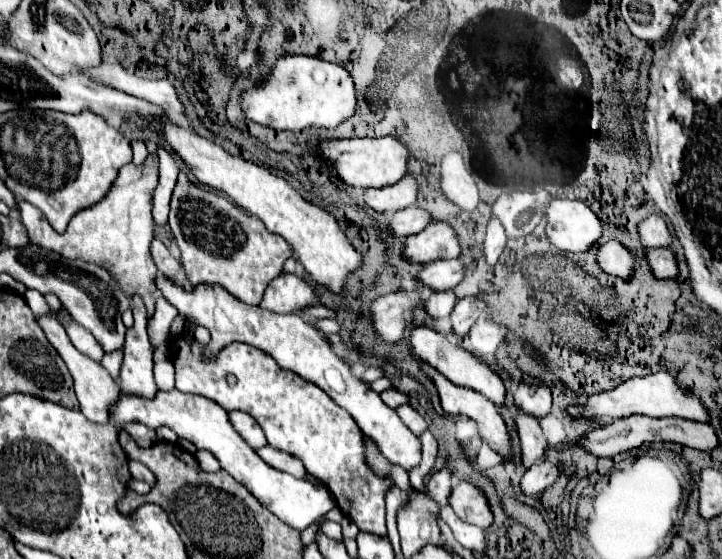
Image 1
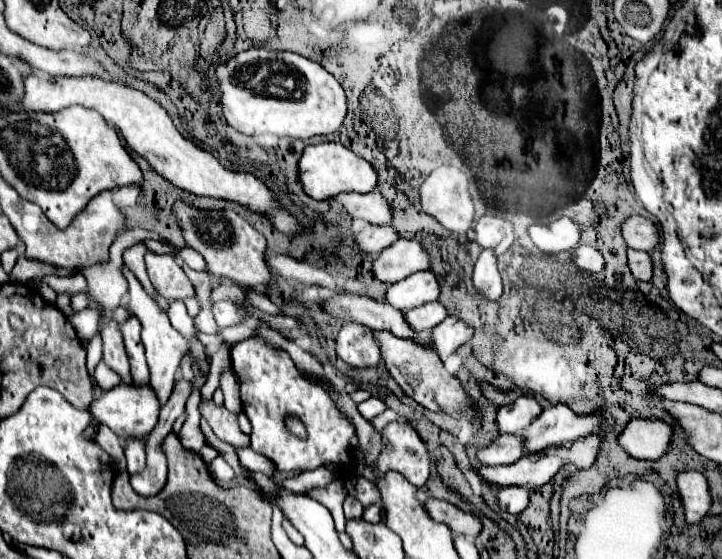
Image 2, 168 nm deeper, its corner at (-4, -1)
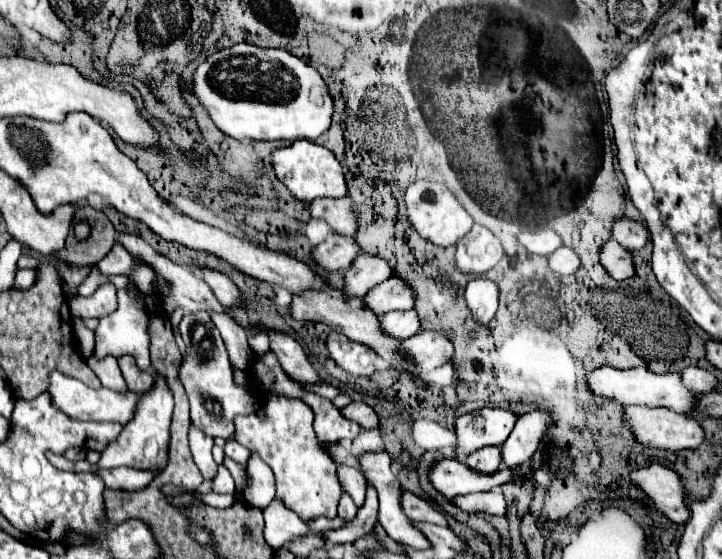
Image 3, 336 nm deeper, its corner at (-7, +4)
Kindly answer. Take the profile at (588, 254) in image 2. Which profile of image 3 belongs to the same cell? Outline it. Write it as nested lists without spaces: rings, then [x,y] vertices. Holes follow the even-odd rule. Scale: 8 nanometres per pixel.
[[[560,246],[560,248],[554,250],[552,254],[548,254],[546,260],[548,260],[550,270],[556,272],[556,274],[560,274],[560,276],[574,274],[574,272],[580,268],[580,258],[578,258],[578,254],[576,254],[572,248],[566,248],[566,246]]]

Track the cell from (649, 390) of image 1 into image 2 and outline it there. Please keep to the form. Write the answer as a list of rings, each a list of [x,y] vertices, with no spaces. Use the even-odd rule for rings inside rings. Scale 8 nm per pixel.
[[[559,403],[545,409],[535,423],[531,423],[525,431],[525,451],[537,453],[551,445],[571,443],[583,435],[597,431],[605,423],[603,411],[593,413],[575,413],[567,405]]]

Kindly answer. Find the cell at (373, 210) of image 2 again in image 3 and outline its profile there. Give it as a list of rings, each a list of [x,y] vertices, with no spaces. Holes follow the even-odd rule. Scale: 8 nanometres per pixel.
[[[350,196],[344,198],[318,198],[310,202],[310,216],[326,220],[328,226],[340,236],[352,236],[356,232],[356,214],[352,210]]]

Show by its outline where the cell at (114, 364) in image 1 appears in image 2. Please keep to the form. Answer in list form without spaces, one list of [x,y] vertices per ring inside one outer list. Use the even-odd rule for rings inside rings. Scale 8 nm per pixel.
[[[103,361],[97,365],[97,369],[95,369],[95,379],[97,379],[97,383],[107,391],[107,389],[111,389],[111,387],[115,387],[115,385],[119,385],[121,383],[121,377],[119,377],[119,373],[115,373],[115,371],[111,371]]]

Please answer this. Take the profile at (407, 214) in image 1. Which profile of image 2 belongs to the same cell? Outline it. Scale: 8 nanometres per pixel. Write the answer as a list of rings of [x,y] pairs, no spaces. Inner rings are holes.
[[[369,225],[367,229],[355,233],[357,243],[367,253],[381,253],[385,247],[395,243],[399,237],[399,231],[393,225]]]

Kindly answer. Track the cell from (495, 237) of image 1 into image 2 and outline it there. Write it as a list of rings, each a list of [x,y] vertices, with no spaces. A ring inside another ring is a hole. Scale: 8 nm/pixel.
[[[483,249],[475,263],[473,271],[473,285],[477,291],[487,295],[489,299],[499,299],[503,293],[501,275],[497,269],[497,255],[491,249]]]

